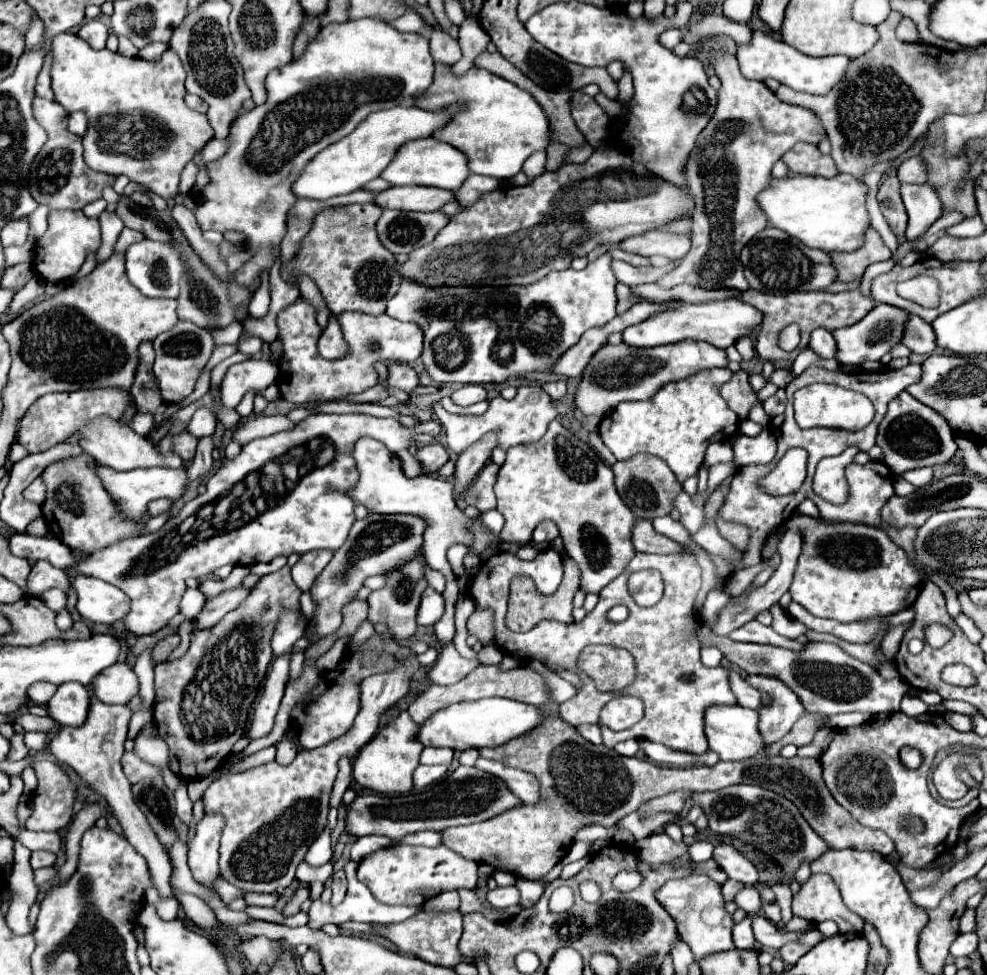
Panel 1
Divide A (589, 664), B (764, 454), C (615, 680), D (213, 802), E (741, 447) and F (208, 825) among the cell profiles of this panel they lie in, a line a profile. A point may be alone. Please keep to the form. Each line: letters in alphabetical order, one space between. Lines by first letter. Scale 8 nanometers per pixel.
A C
B E
D
F

